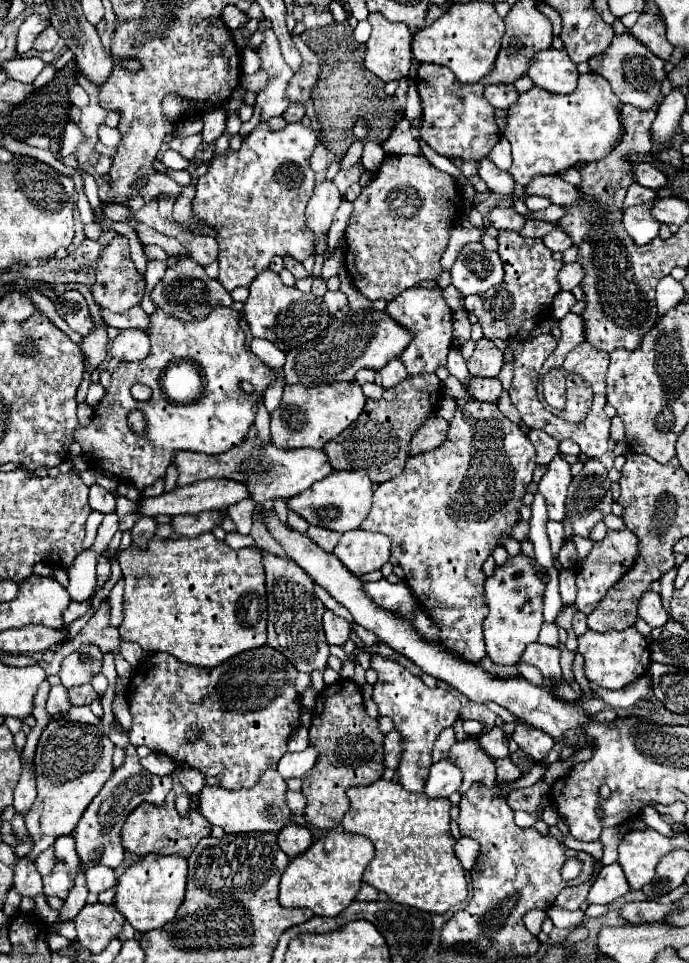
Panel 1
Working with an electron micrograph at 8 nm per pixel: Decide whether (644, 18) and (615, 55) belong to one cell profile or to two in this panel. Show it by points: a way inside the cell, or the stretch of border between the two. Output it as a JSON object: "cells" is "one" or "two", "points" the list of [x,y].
{"cells":"two","points":[[628,32],[635,39],[642,41],[645,47],[657,55],[659,59],[663,59],[666,62]]}

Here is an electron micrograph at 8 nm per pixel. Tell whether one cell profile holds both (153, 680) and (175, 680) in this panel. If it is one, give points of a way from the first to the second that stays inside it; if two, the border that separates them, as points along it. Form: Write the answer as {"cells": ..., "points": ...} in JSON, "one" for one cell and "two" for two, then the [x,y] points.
{"cells":"one","points":[[165,675]]}

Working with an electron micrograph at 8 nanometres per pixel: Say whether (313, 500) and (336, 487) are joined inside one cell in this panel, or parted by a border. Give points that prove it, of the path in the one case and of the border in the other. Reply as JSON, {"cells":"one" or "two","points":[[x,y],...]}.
{"cells":"one","points":[[320,496]]}

